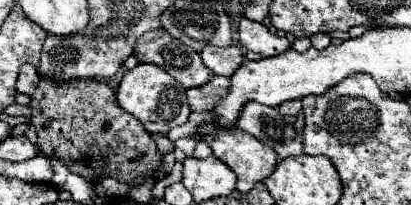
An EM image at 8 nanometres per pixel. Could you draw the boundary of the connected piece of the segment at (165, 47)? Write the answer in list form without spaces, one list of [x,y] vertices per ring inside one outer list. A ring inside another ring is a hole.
[[[162,28],[146,32],[136,42],[134,54],[140,58],[140,62],[152,62],[166,70],[184,88],[194,88],[214,78],[196,50],[168,36],[168,32]]]

